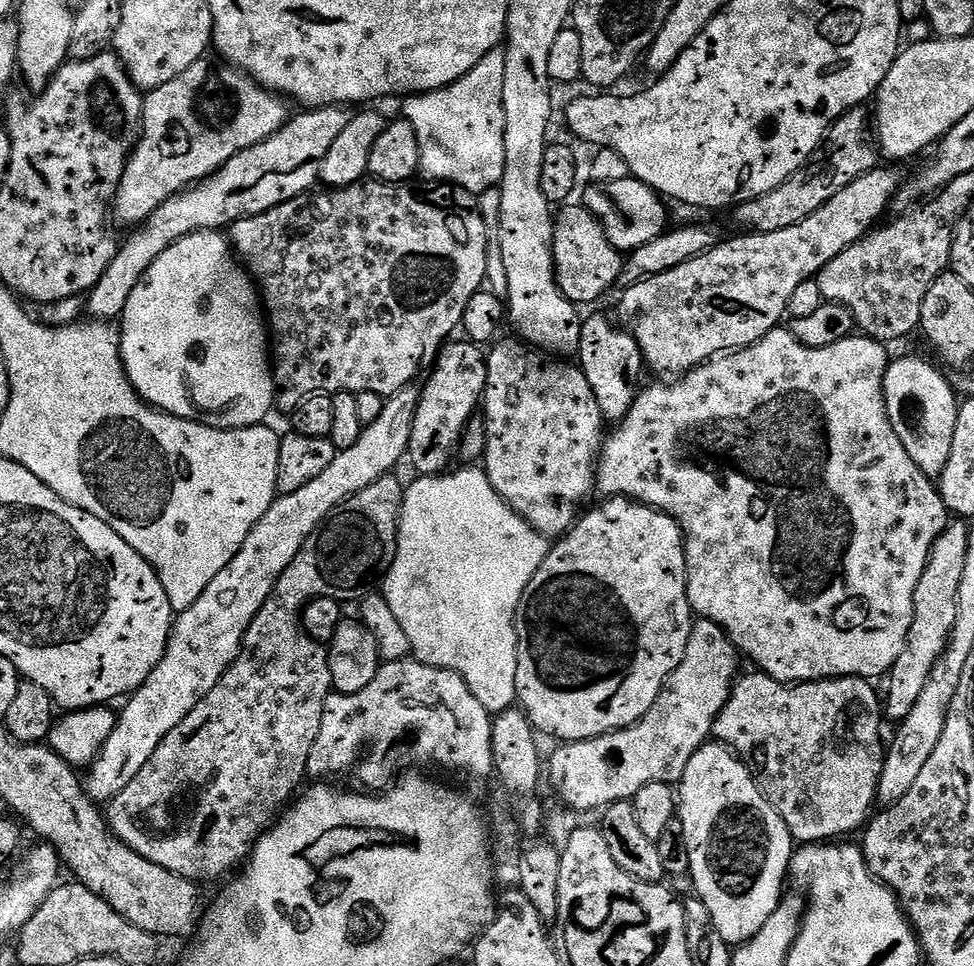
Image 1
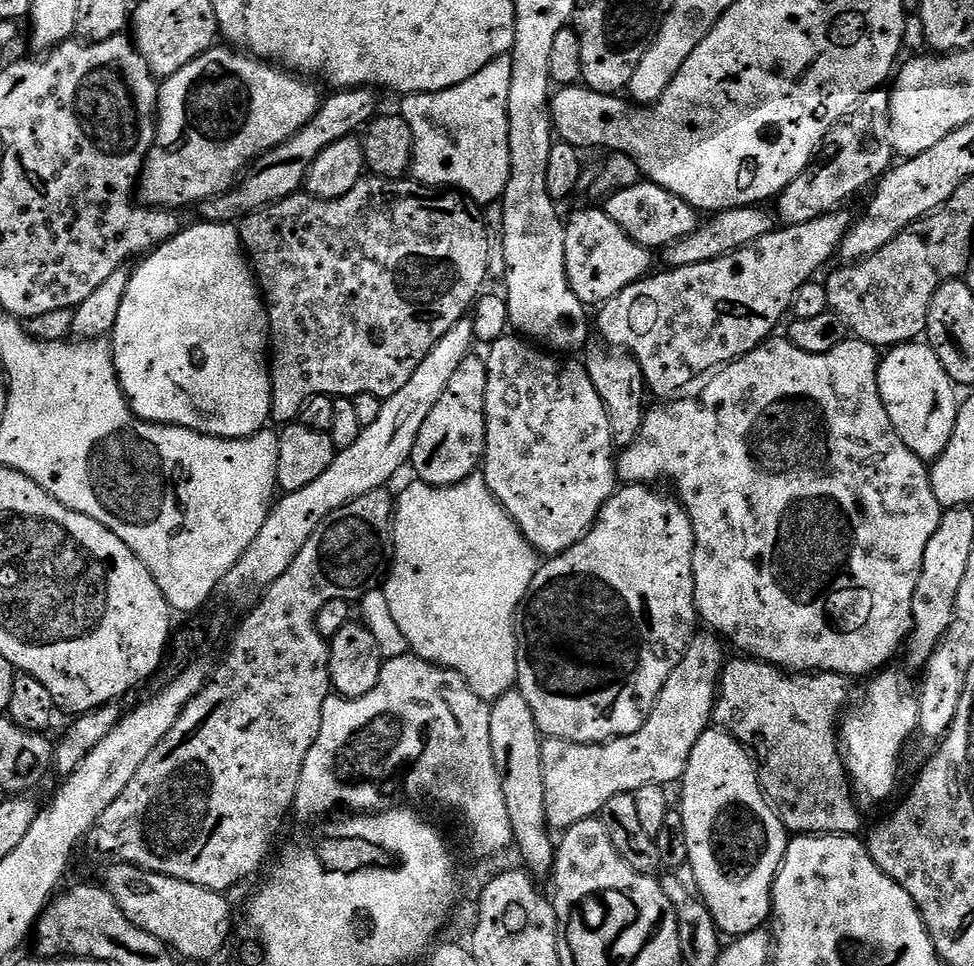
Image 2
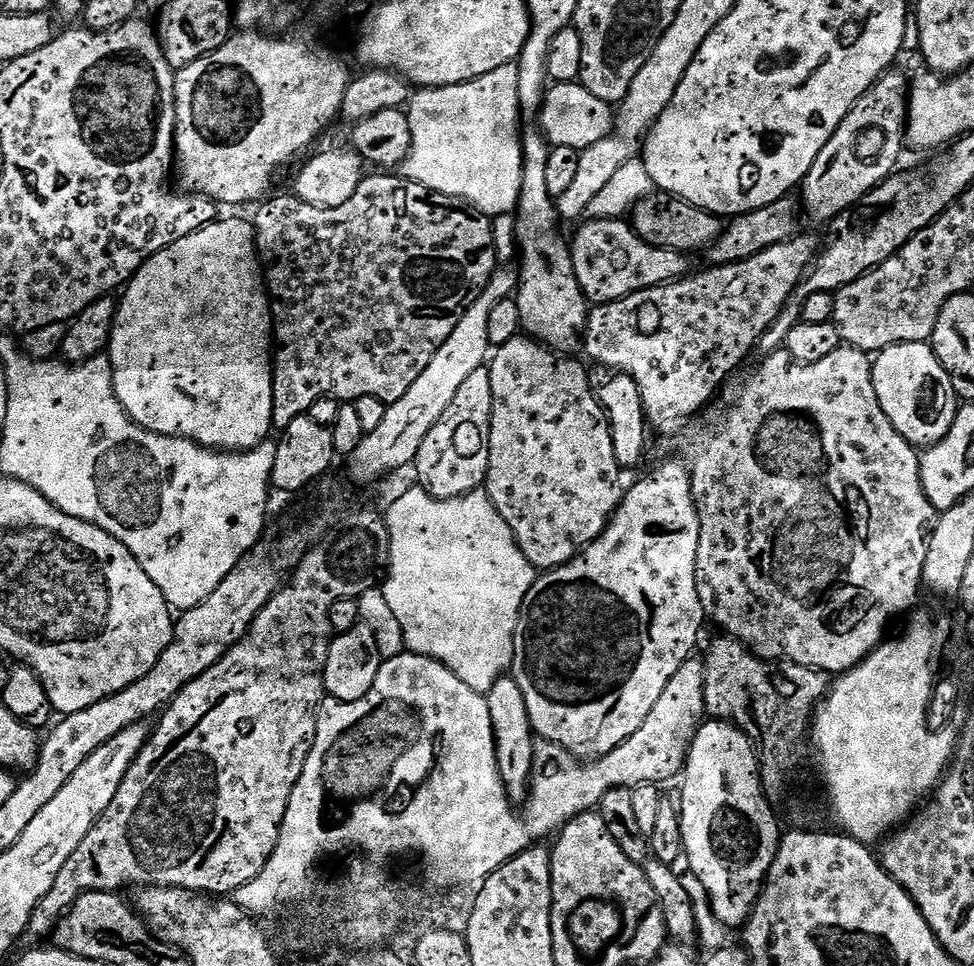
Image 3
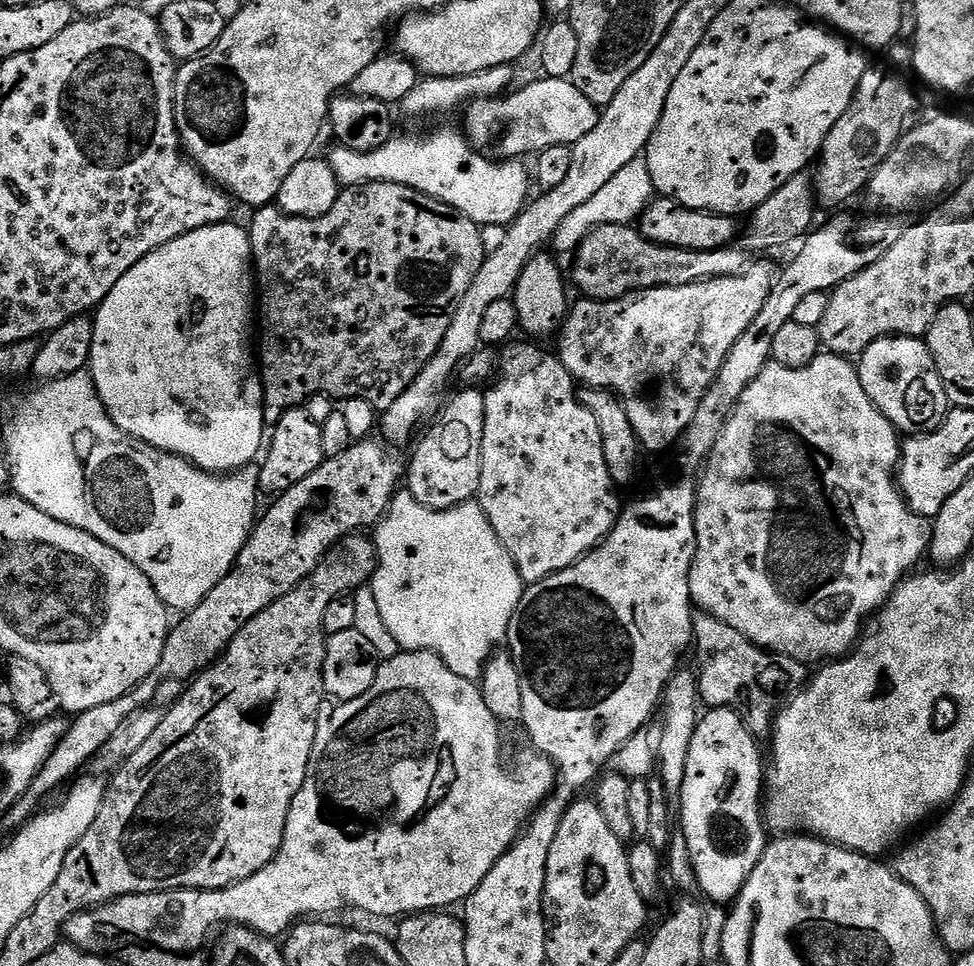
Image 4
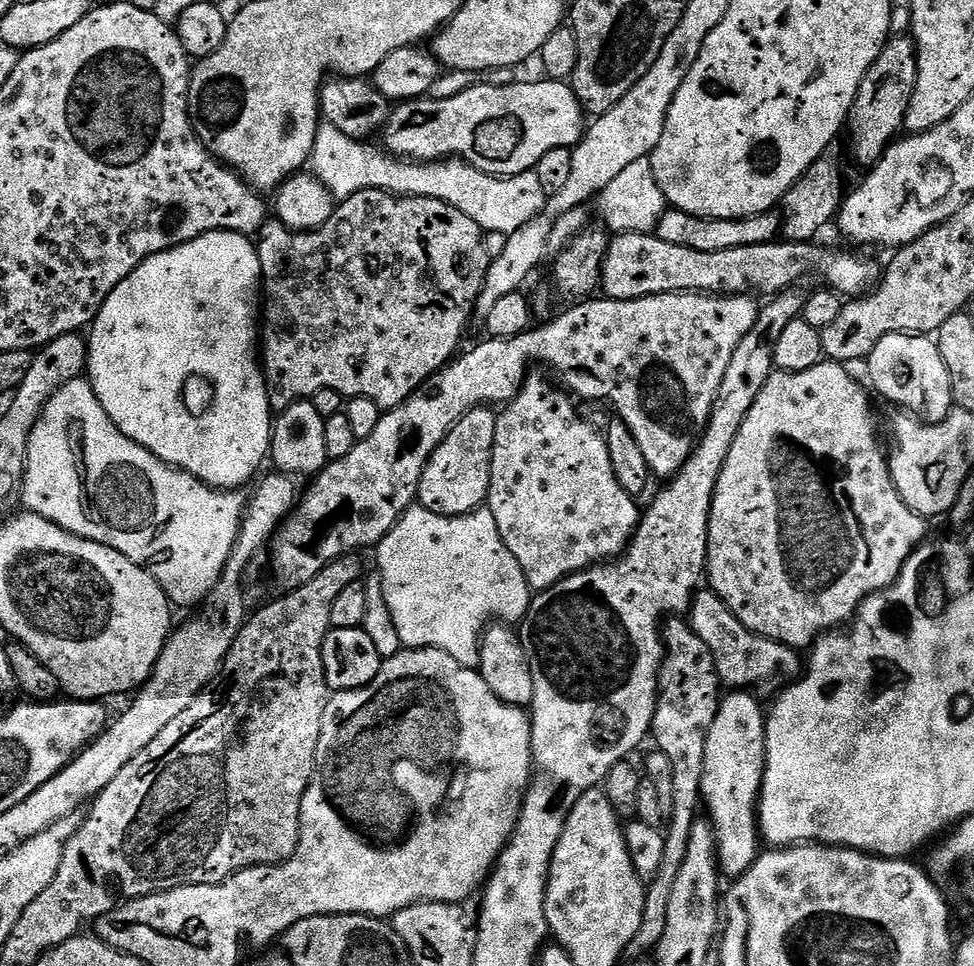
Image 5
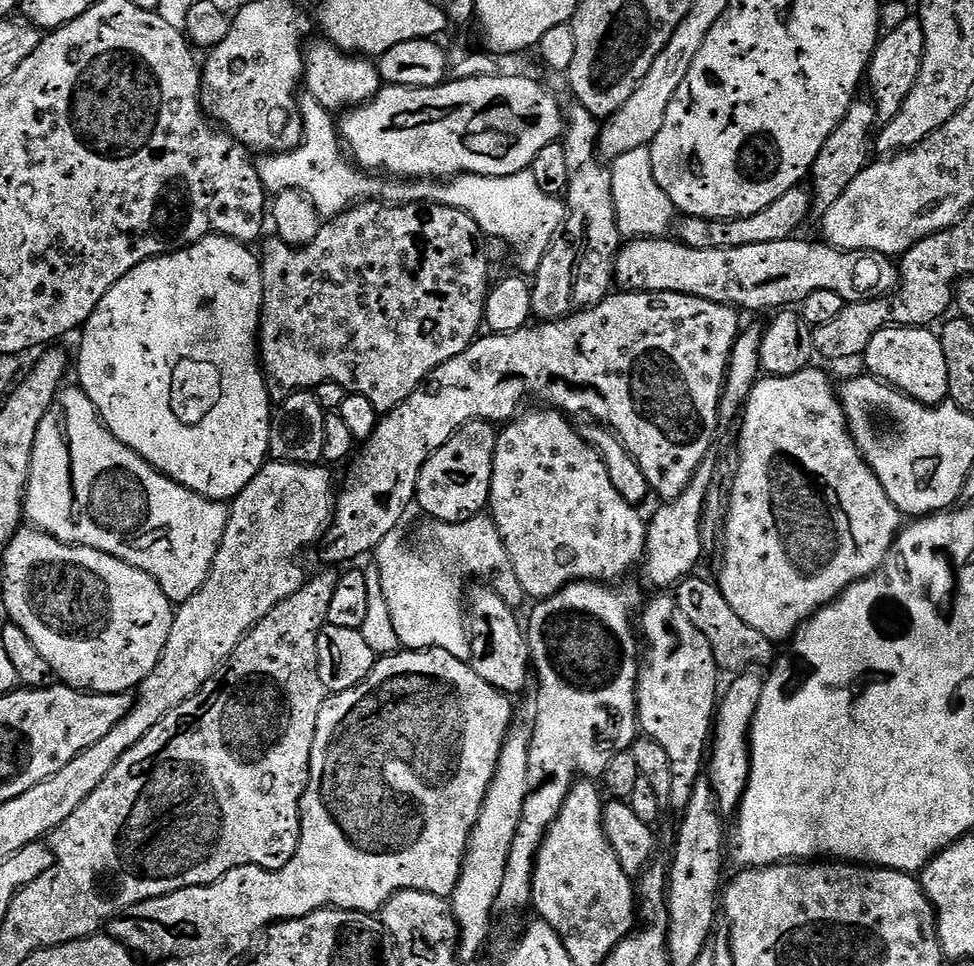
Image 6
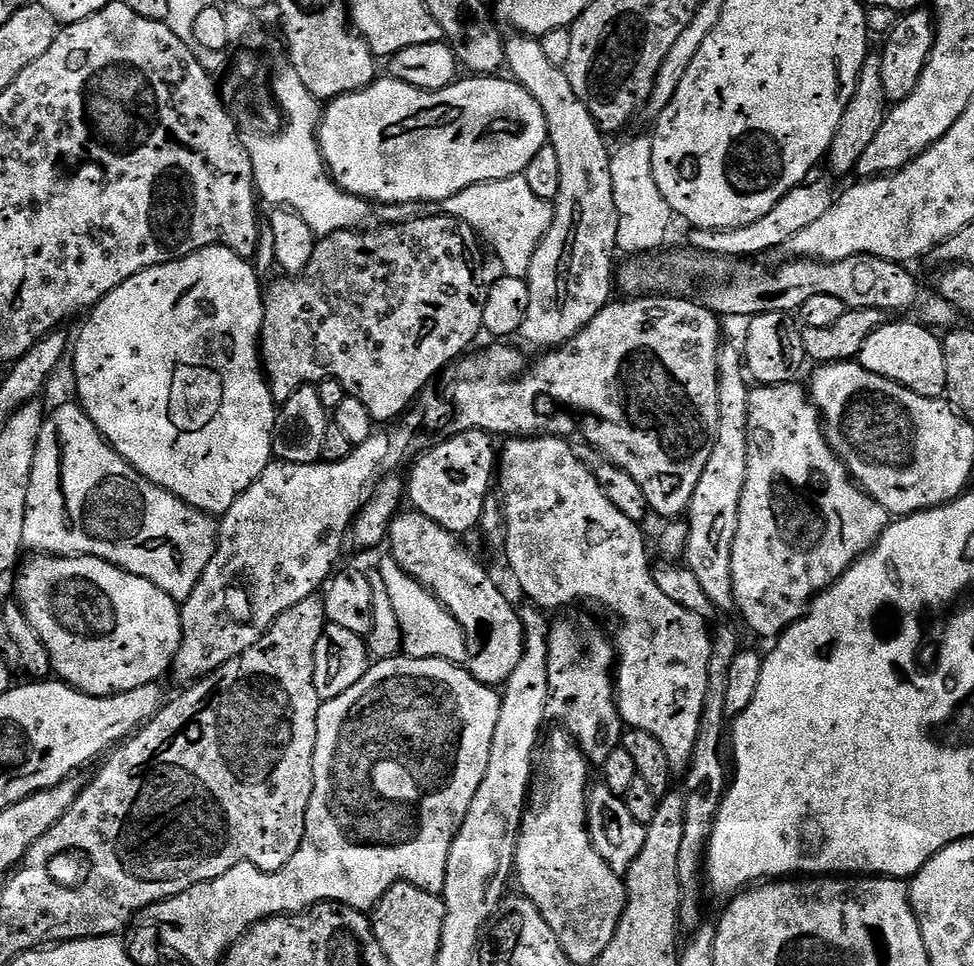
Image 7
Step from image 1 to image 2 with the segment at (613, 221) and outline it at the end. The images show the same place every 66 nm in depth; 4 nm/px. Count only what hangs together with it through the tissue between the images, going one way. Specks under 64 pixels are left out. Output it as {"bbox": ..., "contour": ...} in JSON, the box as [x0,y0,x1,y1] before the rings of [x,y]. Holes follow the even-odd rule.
{"bbox":[602,182,702,250],"contour":[[[651,182],[619,188],[603,201],[602,207],[605,214],[614,222],[618,222],[618,226],[631,240],[649,250],[663,250],[675,240],[689,236],[702,220],[701,213],[689,206],[685,200]]]}

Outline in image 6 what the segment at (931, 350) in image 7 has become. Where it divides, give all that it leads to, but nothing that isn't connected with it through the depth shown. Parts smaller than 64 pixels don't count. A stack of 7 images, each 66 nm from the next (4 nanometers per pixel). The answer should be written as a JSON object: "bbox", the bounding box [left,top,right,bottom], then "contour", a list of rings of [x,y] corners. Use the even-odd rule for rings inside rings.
{"bbox":[862,326,946,406],"contour":[[[911,326],[887,328],[874,334],[874,338],[870,338],[870,346],[862,357],[862,363],[868,367],[865,369],[871,375],[891,384],[894,388],[899,388],[907,396],[925,406],[935,406],[941,403],[945,399],[946,388],[941,383],[942,376],[939,371],[937,371],[938,373],[927,372],[926,369],[920,368],[920,364],[943,366],[945,362],[946,354],[940,345],[939,335],[928,328]]]}

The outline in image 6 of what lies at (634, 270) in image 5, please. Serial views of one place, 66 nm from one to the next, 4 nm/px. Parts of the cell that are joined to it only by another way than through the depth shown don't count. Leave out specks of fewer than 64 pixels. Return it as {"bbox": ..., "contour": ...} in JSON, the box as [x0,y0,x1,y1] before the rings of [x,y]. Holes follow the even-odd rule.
{"bbox":[614,238,900,314],"contour":[[[675,238],[629,239],[616,253],[614,284],[617,289],[625,292],[677,292],[715,304],[727,304],[737,310],[745,308],[748,312],[768,312],[767,314],[799,305],[818,290],[830,290],[838,294],[838,298],[842,298],[845,304],[882,300],[896,291],[900,282],[900,270],[893,257],[877,252],[847,252],[834,248],[827,242],[815,244],[812,240],[800,239],[760,242],[758,246],[734,246],[718,250],[694,250]]]}

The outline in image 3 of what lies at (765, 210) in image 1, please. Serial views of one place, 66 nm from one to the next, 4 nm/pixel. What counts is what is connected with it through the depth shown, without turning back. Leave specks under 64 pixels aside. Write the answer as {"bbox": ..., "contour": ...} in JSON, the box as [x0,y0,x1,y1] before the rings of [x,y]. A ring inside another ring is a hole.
{"bbox":[798,71,910,222],"contour":[[[896,71],[884,72],[860,95],[826,146],[822,146],[818,158],[814,158],[814,166],[804,175],[798,188],[799,199],[803,211],[805,208],[814,219],[831,222],[847,208],[859,204],[866,193],[873,192],[887,176],[897,171],[900,151],[906,148],[910,80]]]}

